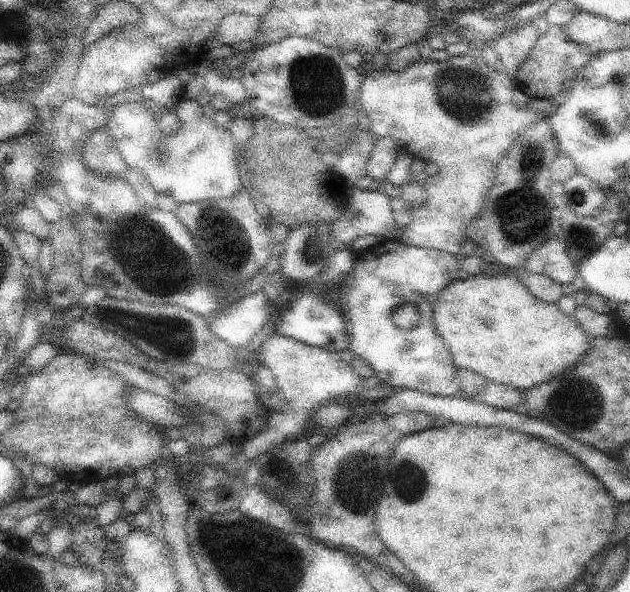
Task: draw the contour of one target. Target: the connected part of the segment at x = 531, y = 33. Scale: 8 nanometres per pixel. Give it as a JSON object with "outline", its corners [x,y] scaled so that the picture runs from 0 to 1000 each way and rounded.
{"outline":[[[837,37],[814,57],[798,57],[786,68],[783,84],[789,88],[789,98],[802,111],[802,125],[817,135],[821,122],[827,118],[830,105],[837,105],[840,88],[846,84],[849,71],[856,68],[856,54],[846,37]]]}

